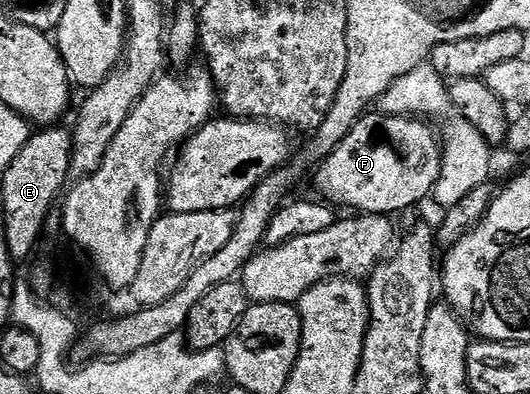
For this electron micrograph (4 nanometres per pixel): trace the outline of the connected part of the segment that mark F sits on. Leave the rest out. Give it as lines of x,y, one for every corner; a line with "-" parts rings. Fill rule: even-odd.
377,110
362,116
356,126
328,154
328,158
317,165
318,188
331,205
343,204
346,208
354,208
355,213
367,216
393,217
394,212
402,212
422,199
429,197
437,179
440,178
442,165
442,145
437,131
430,128
425,119
413,116
385,116

